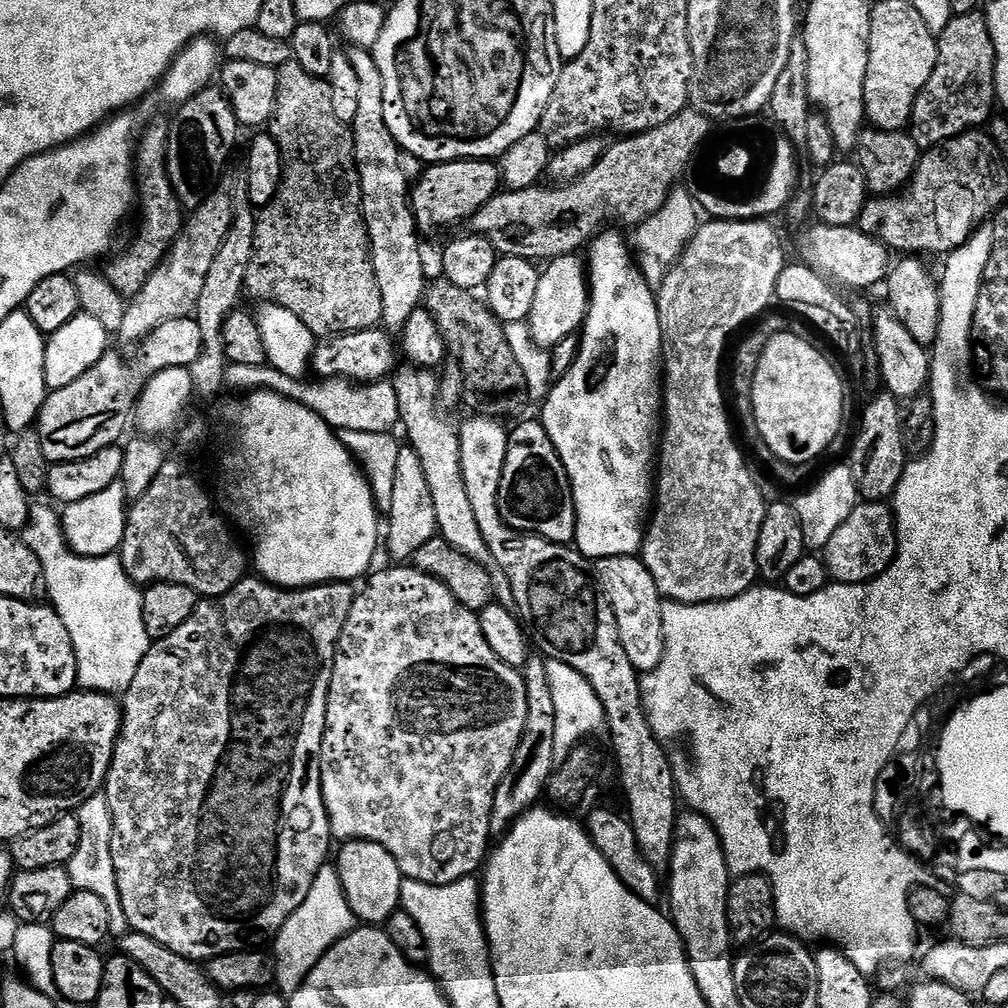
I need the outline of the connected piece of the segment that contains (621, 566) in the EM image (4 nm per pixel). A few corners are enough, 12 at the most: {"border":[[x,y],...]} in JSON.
{"border":[[639,555],[595,561],[637,672],[664,653],[662,597]]}

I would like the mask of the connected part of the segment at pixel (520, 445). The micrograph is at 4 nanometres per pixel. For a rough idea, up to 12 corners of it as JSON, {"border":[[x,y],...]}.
{"border":[[539,419],[508,433],[504,524],[576,539],[572,483]]}

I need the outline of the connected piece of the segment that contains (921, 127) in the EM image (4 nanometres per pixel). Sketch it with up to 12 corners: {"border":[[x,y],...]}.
{"border":[[983,11],[938,34],[910,134],[922,150],[987,125],[998,100]]}

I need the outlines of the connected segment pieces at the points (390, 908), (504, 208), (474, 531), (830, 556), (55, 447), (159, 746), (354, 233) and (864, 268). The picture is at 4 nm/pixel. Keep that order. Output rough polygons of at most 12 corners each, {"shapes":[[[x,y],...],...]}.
{"shapes":[[[339,845],[334,867],[364,926],[401,907],[406,879],[382,846]],[[689,106],[609,143],[563,186],[501,190],[470,217],[500,256],[579,253],[635,226],[708,139]],[[437,373],[391,377],[407,443],[422,458],[437,533],[487,568],[512,606],[502,566],[478,531],[462,478],[460,433]],[[860,502],[822,549],[837,584],[866,584],[892,565],[896,518]],[[192,316],[162,322],[129,364],[104,353],[49,391],[45,461],[81,460],[130,428],[152,376],[202,354]],[[348,582],[155,641],[102,795],[129,929],[249,951],[320,785]],[[278,69],[284,153],[247,295],[312,335],[382,321],[352,129]],[[819,222],[803,263],[848,288],[883,285],[890,250],[859,227]]]}

